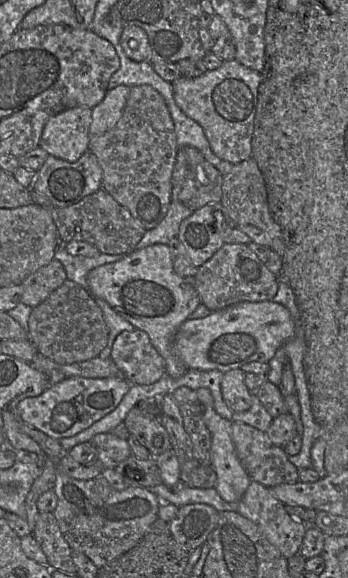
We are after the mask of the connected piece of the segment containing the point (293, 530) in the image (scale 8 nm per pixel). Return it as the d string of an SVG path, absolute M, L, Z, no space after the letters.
M252 481L239 501L237 512L254 522L269 543L276 547L286 559L300 552L307 529L302 522L287 512L286 506L272 494L270 488Z

